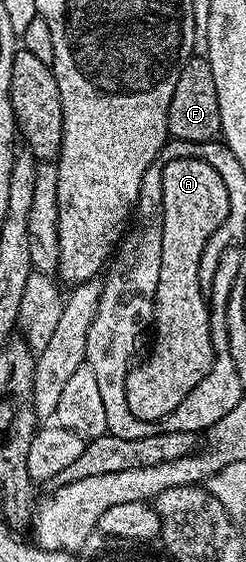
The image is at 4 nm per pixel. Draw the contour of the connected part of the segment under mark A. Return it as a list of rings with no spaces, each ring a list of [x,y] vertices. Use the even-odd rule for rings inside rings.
[[[171,159],[169,163],[164,164],[160,206],[162,208],[160,220],[162,265],[158,269],[156,307],[152,310],[156,336],[152,339],[152,352],[141,363],[139,360],[124,379],[124,396],[130,413],[134,413],[136,419],[147,423],[159,423],[171,411],[178,409],[178,405],[186,401],[186,393],[190,393],[190,389],[194,389],[194,385],[198,385],[198,381],[202,381],[202,377],[212,368],[216,350],[212,347],[210,304],[200,278],[200,262],[209,237],[226,221],[230,209],[230,197],[214,165],[201,159]]]

